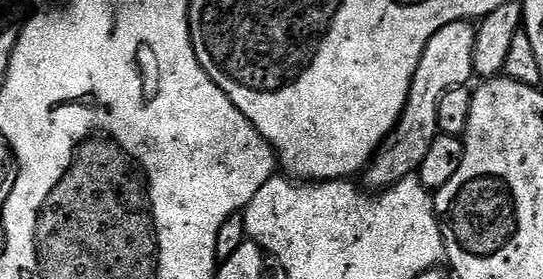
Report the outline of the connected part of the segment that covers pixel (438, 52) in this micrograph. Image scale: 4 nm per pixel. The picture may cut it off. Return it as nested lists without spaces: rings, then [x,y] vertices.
[[[466,20],[447,24],[447,28],[439,28],[439,32],[431,36],[419,60],[419,68],[415,68],[415,76],[411,80],[407,104],[403,108],[401,119],[397,121],[397,126],[390,132],[381,149],[373,155],[373,161],[367,167],[369,182],[374,186],[374,191],[388,190],[396,182],[401,182],[420,171],[423,156],[427,156],[427,148],[431,148],[439,133],[437,117],[443,92],[456,86],[469,86],[475,78],[473,57],[476,34],[474,23]]]

